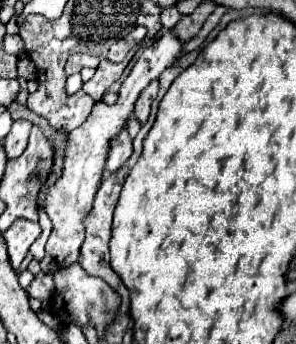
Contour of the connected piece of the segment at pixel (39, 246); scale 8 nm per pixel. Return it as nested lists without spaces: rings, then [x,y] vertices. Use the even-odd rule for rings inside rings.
[[[44,228],[41,231],[41,237],[33,243],[30,247],[30,252],[35,255],[35,259],[37,261],[41,261],[43,259],[43,255],[45,255],[45,245],[47,243],[47,240],[50,236],[51,231],[48,228]]]

